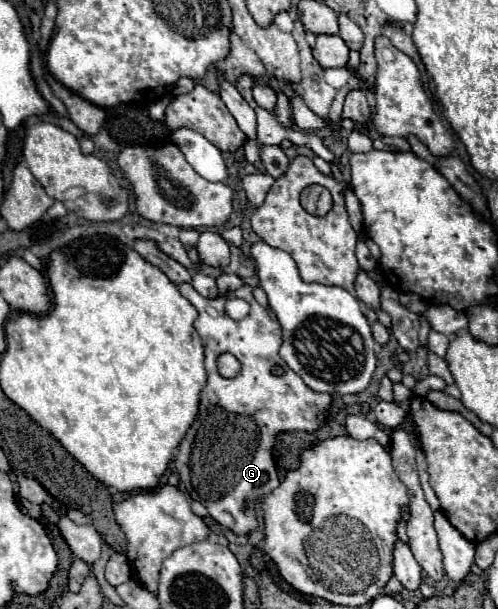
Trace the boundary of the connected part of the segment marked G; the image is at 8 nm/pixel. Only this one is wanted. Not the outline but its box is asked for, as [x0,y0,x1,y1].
[175,284,331,534]

